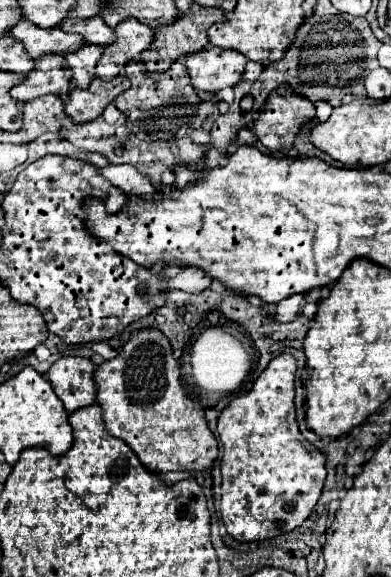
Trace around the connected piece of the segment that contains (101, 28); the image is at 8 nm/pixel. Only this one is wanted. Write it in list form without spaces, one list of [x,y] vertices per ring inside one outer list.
[[[101,16],[87,18],[87,20],[67,18],[65,24],[61,24],[61,30],[65,30],[65,32],[79,32],[85,42],[89,42],[89,44],[99,44],[99,46],[113,44],[115,38],[117,38],[115,32],[113,32],[113,28],[109,28],[109,26],[103,22]]]

